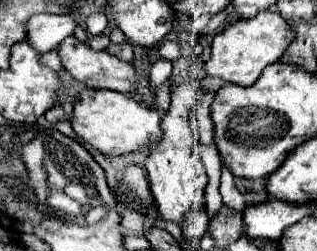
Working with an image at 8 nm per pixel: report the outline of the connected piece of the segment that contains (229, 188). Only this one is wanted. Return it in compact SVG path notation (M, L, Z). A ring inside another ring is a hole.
M222 164L221 183L219 187L223 203L230 208L233 207L237 212L244 212L247 204L243 195L239 192L234 184L234 177L229 169Z

